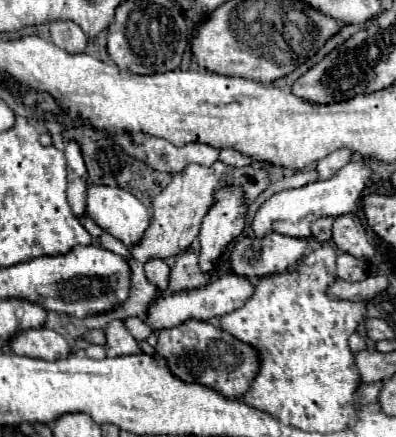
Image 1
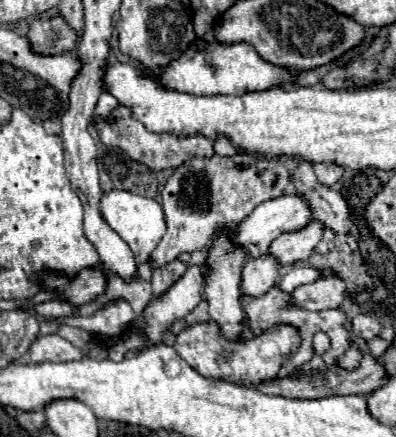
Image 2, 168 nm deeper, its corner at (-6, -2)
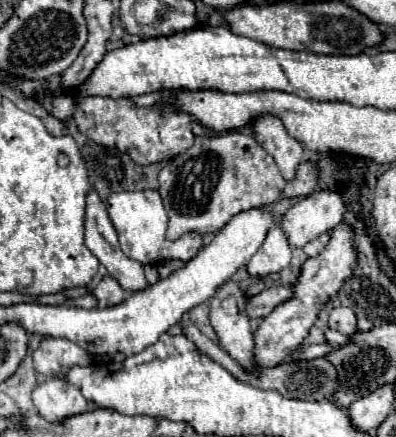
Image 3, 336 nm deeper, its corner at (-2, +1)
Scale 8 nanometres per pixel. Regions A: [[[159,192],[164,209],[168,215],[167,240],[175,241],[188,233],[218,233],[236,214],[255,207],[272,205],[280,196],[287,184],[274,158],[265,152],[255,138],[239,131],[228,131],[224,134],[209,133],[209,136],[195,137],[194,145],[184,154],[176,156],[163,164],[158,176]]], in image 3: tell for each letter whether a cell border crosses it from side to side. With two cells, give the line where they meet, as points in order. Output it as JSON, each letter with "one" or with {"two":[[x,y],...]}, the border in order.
{"A":"one"}

